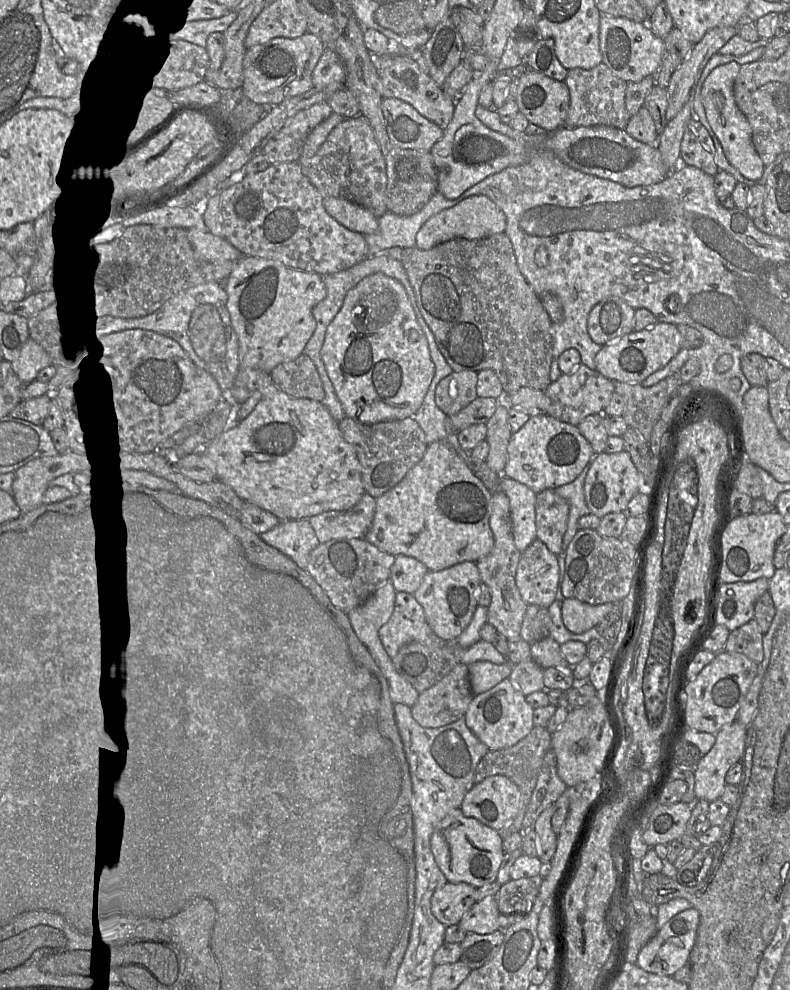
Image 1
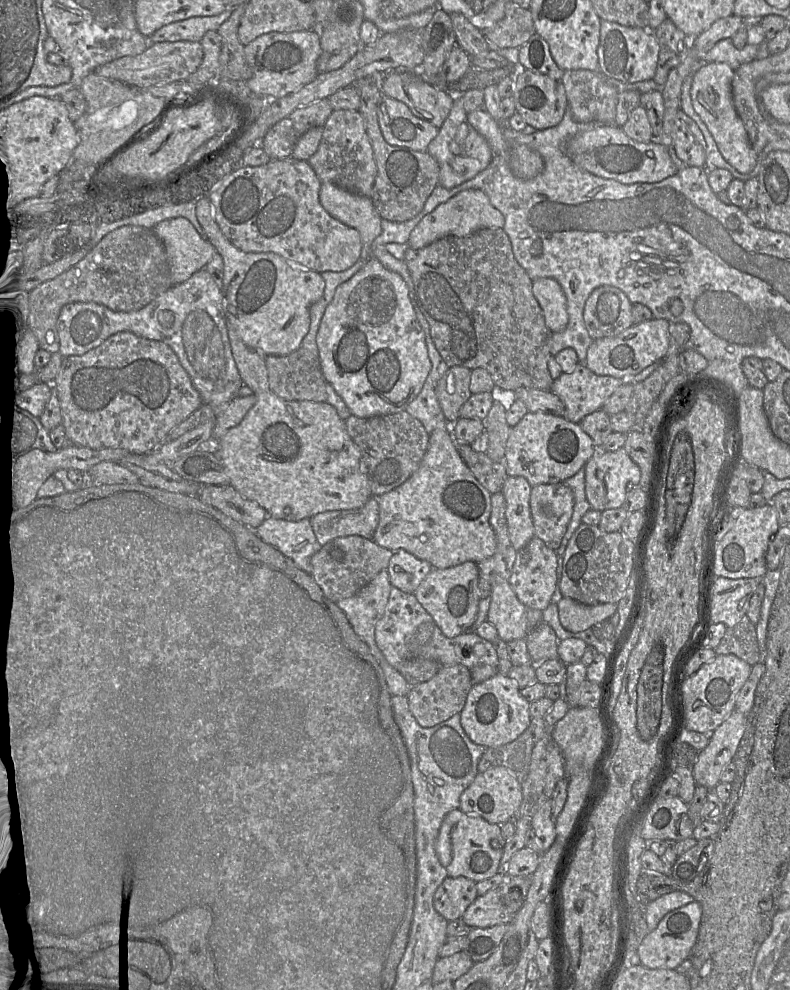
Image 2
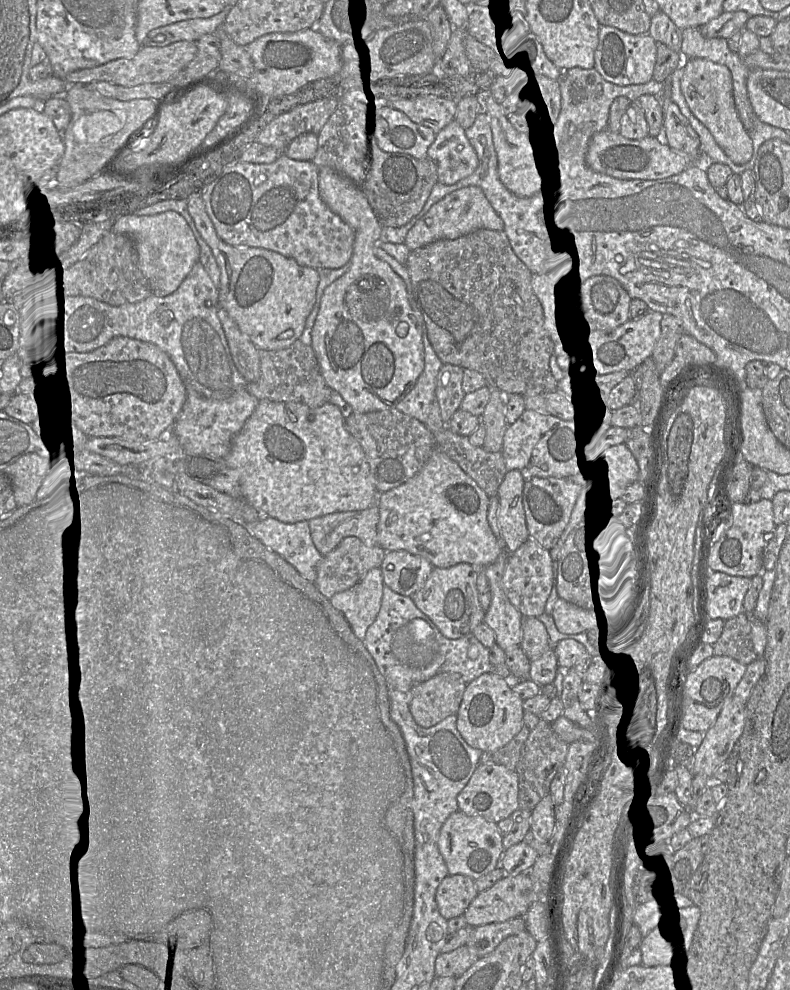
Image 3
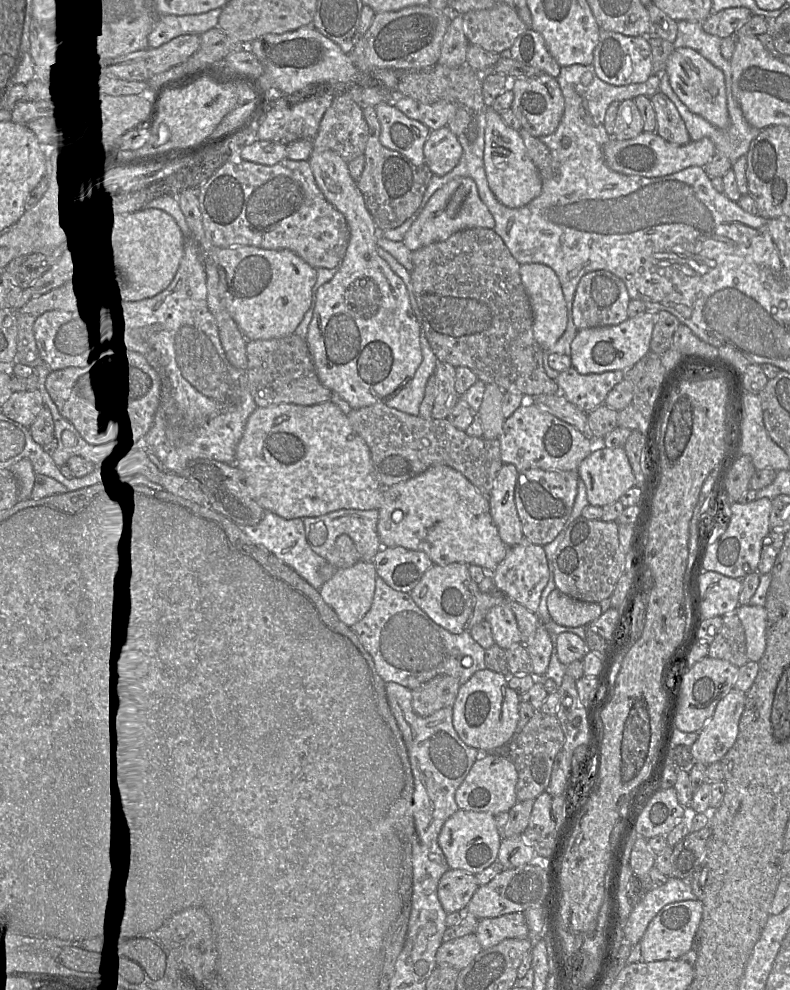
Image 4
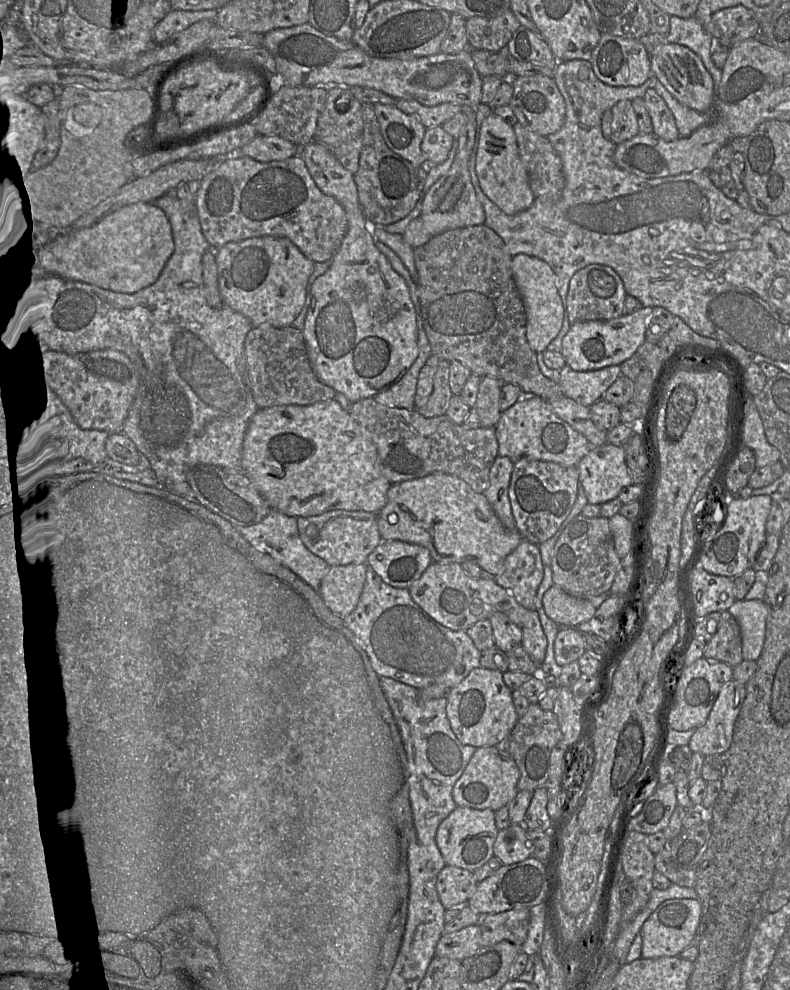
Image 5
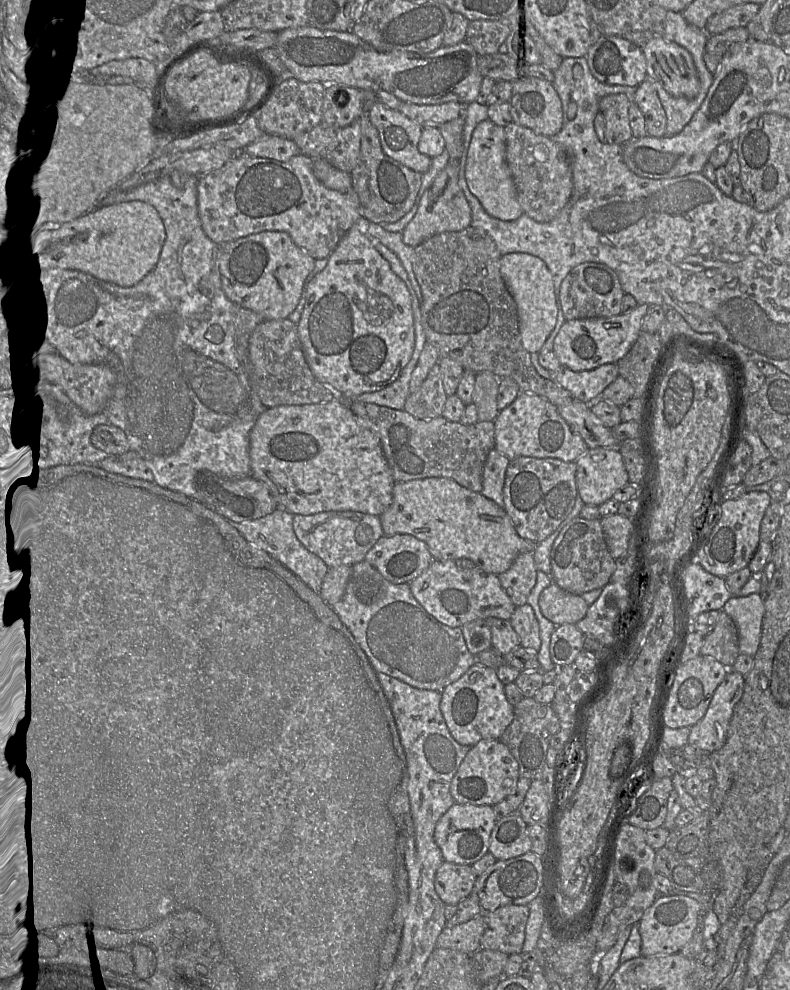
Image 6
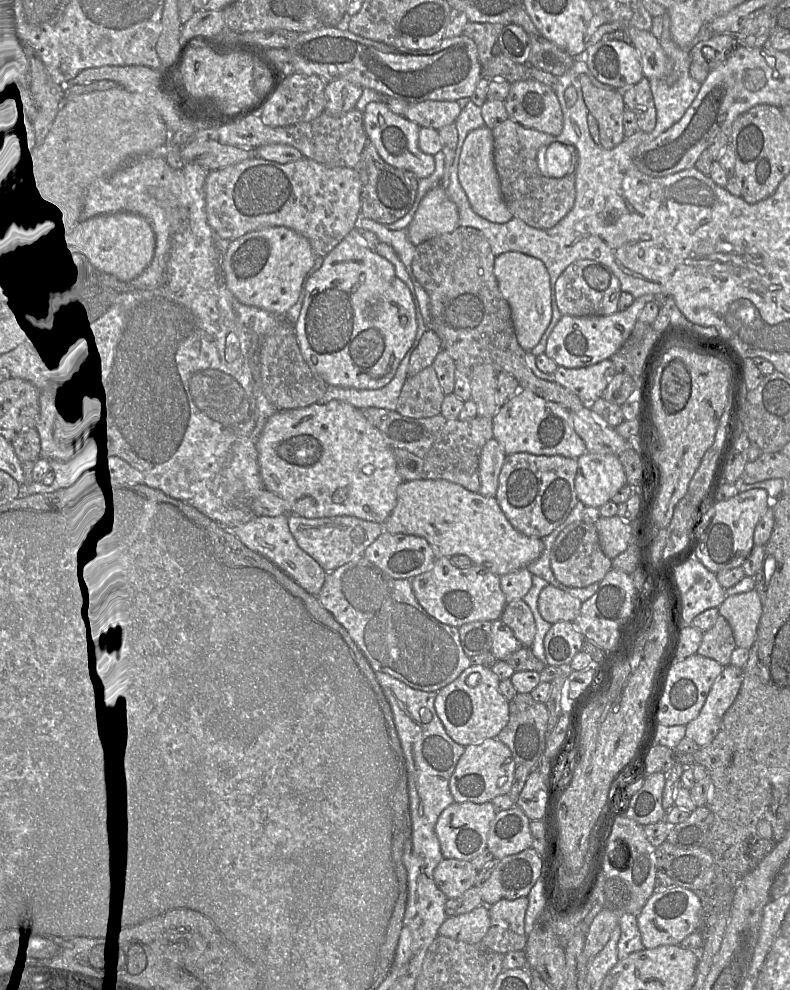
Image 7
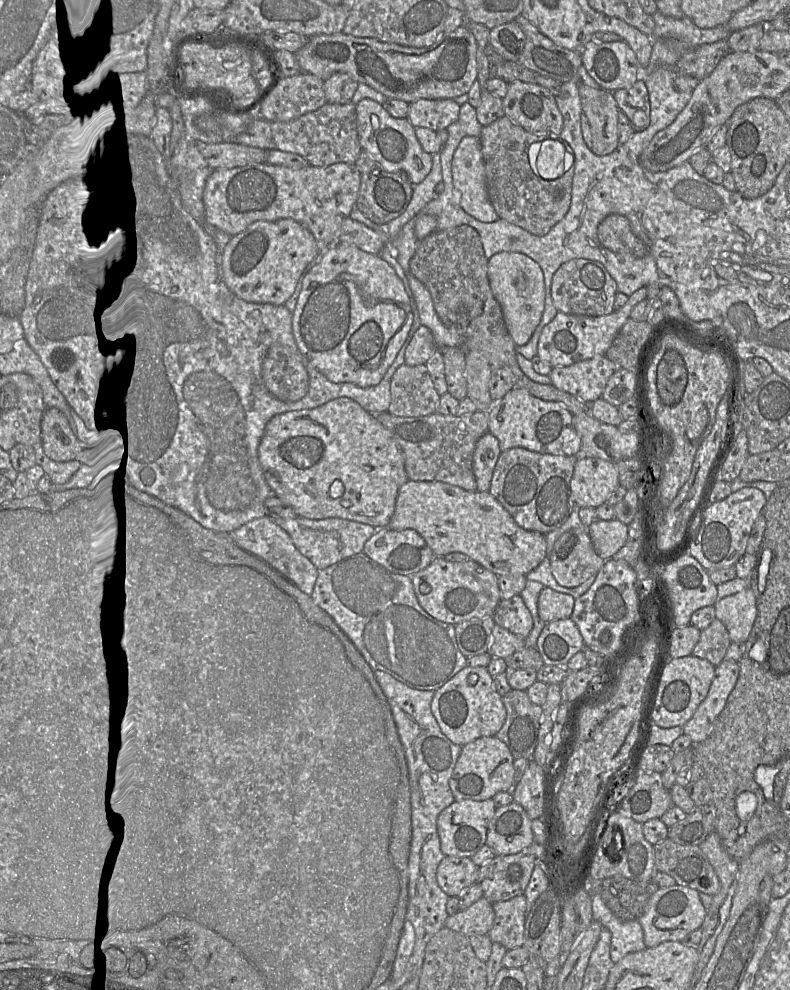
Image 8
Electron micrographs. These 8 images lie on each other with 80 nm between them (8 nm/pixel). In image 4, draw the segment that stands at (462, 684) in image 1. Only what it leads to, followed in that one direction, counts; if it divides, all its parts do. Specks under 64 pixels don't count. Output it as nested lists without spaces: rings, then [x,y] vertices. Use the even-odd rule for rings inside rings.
[[[438,675],[412,691],[412,706],[420,716],[429,716],[436,711],[452,707],[459,687],[459,681],[448,675]]]

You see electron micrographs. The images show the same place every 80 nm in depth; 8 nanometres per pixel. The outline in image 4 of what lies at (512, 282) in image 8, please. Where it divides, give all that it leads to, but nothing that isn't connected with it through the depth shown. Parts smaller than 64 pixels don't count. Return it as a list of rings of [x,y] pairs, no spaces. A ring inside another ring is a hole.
[[[539,263],[522,264],[519,273],[533,311],[534,338],[544,350],[548,350],[559,340],[567,327],[566,302],[558,276],[553,269]]]

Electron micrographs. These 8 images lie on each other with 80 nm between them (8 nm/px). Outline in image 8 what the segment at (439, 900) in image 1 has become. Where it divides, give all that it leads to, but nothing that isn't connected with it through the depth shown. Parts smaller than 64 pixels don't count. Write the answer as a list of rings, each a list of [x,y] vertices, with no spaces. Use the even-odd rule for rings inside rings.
[[[444,855],[436,871],[437,884],[448,896],[459,897],[477,882],[478,869],[469,857]]]

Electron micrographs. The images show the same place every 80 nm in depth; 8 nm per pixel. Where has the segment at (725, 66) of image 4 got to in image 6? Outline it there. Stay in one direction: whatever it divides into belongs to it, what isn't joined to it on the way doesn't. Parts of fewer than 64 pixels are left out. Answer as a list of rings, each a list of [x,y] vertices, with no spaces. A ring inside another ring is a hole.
[[[667,11],[662,37],[666,41],[681,45],[691,53],[698,76],[703,82],[699,93],[707,93],[713,83],[714,75],[707,69],[704,62],[705,46],[709,37],[706,29],[690,24],[682,13]]]

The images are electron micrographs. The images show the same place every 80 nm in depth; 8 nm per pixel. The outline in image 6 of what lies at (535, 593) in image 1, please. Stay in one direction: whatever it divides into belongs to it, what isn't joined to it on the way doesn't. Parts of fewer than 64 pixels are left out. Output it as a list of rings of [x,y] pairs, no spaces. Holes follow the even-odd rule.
[[[533,553],[518,555],[509,569],[497,576],[503,590],[516,607],[527,604],[537,577]]]

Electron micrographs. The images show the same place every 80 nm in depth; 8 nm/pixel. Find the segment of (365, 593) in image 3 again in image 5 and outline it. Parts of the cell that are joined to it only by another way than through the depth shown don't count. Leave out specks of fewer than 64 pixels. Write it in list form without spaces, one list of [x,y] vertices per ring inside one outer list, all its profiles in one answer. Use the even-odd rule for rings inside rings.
[[[368,565],[330,566],[318,590],[326,606],[344,619],[356,608],[366,580]]]

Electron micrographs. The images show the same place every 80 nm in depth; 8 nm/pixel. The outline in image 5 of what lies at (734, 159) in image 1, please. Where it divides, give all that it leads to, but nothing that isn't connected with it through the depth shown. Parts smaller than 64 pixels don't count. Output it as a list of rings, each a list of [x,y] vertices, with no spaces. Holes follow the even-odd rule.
[[[666,43],[650,55],[651,74],[682,104],[699,112],[712,111],[715,100],[714,81],[702,59],[690,48],[676,43]]]

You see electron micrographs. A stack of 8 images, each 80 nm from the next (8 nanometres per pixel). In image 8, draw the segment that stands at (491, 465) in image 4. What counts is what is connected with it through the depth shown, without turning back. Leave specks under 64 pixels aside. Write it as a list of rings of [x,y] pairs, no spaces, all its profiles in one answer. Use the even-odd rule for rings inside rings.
[[[478,410],[460,416],[435,412],[426,416],[400,417],[388,411],[373,415],[395,437],[411,481],[439,481],[469,492],[477,491],[473,455],[477,441],[489,431],[488,411]]]

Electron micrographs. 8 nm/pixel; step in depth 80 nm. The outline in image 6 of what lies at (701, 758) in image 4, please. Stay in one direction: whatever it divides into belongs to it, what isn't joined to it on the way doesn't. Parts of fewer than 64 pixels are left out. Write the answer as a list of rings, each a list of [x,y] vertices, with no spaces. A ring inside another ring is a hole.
[[[729,670],[713,693],[703,718],[690,728],[688,743],[703,751],[719,750],[725,743],[735,705],[744,690],[744,675]]]

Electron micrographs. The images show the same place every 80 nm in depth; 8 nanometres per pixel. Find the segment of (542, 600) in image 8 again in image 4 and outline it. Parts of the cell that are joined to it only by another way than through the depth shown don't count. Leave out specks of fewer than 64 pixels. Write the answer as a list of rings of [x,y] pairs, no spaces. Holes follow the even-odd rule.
[[[555,588],[547,598],[551,619],[560,626],[587,626],[603,613],[598,603],[582,602],[570,598]]]

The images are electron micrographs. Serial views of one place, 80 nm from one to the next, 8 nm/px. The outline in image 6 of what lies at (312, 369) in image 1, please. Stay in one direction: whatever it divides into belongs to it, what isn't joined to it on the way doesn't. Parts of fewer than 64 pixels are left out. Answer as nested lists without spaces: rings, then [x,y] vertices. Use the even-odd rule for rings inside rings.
[[[288,318],[262,321],[257,325],[249,340],[249,359],[253,384],[266,408],[324,403],[335,398],[336,392],[319,382],[310,370],[299,340],[297,324]]]

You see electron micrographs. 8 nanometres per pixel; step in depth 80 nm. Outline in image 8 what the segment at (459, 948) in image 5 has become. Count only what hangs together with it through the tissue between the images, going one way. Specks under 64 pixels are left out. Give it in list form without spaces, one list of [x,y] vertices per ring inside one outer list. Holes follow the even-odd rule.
[[[485,897],[480,898],[465,910],[448,916],[444,926],[466,937],[486,935],[494,921],[493,903]]]

